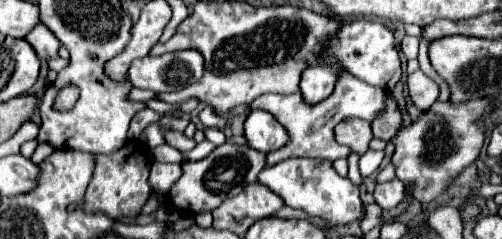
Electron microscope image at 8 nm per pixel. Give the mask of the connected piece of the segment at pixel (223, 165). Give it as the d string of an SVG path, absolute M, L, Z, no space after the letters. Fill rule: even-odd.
M225 142L217 146L207 158L199 162L185 162L183 176L169 192L169 202L177 202L179 208L189 212L211 212L223 200L239 194L245 186L257 182L257 174L265 168L265 154L249 148ZM181 202L181 204L179 204Z

